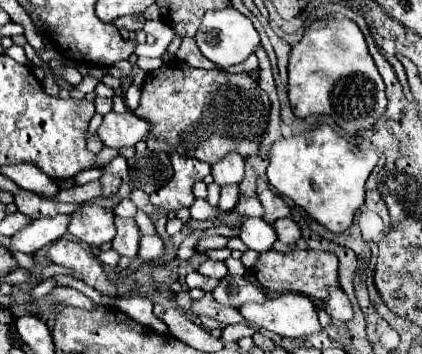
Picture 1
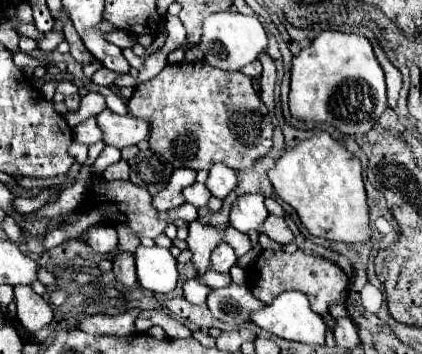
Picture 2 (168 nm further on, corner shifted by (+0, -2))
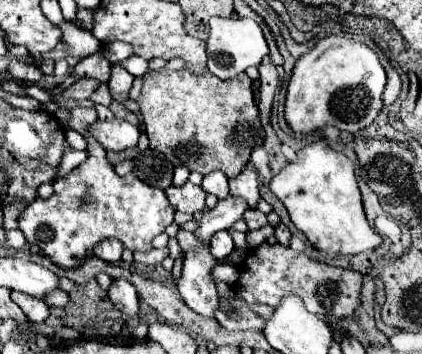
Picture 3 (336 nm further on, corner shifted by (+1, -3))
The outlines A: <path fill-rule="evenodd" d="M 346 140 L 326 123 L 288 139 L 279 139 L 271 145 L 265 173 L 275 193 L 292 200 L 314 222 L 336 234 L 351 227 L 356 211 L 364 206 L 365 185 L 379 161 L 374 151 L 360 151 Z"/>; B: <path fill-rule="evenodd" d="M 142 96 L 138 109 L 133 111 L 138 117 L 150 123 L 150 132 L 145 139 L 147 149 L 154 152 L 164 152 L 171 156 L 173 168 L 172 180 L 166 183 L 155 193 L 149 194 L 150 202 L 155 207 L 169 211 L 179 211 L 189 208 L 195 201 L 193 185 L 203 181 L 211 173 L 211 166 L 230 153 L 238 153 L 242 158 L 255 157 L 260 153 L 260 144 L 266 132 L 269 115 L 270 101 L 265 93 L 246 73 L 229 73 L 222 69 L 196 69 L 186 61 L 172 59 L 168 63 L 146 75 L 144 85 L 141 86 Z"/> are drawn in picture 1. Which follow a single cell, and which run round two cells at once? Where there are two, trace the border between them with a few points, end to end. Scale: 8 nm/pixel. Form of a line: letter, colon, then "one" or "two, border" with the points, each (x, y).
A: one
B: two, border (170, 155), (177, 153), (202, 160), (210, 166)

